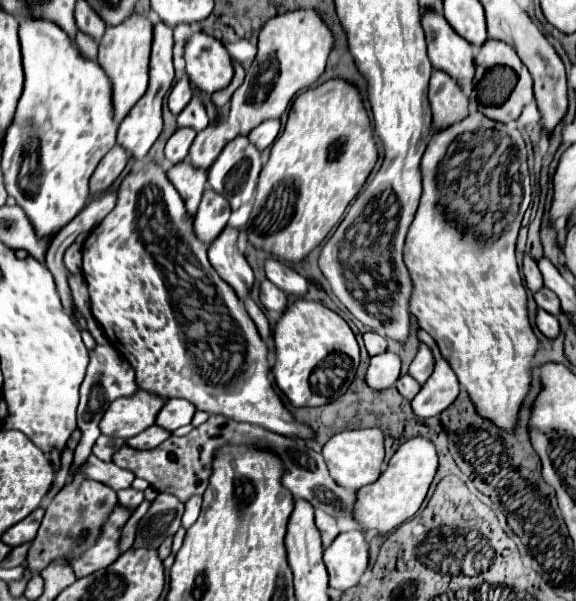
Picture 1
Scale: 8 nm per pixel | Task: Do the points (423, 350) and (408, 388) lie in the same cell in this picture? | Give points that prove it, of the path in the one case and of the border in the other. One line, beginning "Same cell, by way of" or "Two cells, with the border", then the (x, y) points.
Two cells, with the border (406, 373), (414, 377), (414, 379), (418, 381), (418, 383), (422, 386)

